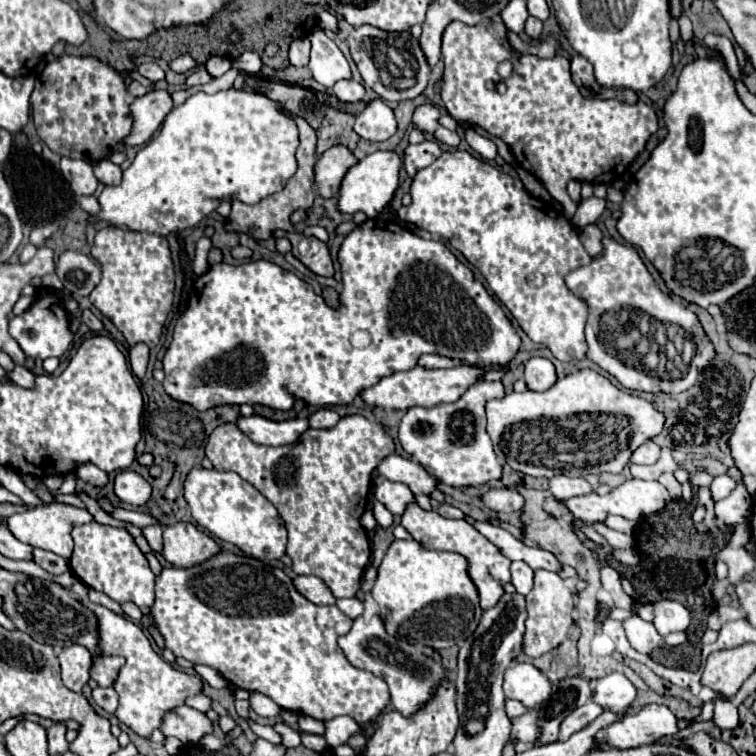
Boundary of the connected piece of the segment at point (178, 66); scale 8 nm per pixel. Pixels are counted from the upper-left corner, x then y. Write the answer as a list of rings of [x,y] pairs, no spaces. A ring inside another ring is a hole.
[[[184,54],[184,56],[180,56],[180,58],[176,58],[176,60],[170,62],[170,68],[176,70],[176,72],[190,72],[190,70],[194,70],[196,66],[198,66],[198,64],[196,64],[196,60],[194,60],[190,54]]]

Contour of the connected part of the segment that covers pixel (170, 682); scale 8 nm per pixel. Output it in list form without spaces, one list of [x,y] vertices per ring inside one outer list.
[[[80,600],[80,602],[88,610],[92,610],[94,616],[98,618],[100,652],[104,656],[122,656],[126,660],[126,664],[120,668],[120,672],[112,684],[120,696],[120,704],[114,712],[116,718],[122,724],[128,724],[128,728],[132,732],[136,732],[138,736],[150,740],[152,730],[162,728],[162,720],[164,720],[166,712],[182,706],[188,696],[202,692],[202,678],[198,674],[186,674],[186,672],[174,668],[172,664],[168,664],[164,658],[160,658],[152,650],[150,640],[146,638],[142,628],[136,626],[134,622],[130,622],[128,618],[118,616],[118,614],[110,612],[108,608],[94,604],[90,600]]]

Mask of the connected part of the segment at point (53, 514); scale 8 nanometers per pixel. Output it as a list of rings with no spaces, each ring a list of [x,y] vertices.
[[[52,502],[52,504],[42,504],[42,506],[36,506],[36,508],[28,508],[20,514],[12,514],[8,518],[8,530],[20,542],[26,542],[34,548],[50,550],[50,552],[54,552],[54,554],[68,560],[68,556],[72,554],[72,536],[70,536],[70,532],[72,532],[74,526],[86,524],[86,522],[92,522],[92,516],[88,514],[88,510],[76,508],[76,506],[70,506],[70,504]]]

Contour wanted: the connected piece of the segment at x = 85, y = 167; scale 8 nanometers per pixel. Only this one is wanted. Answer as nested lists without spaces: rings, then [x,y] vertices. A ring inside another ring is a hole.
[[[62,158],[60,170],[64,180],[70,184],[72,192],[76,196],[92,196],[98,188],[98,180],[92,172],[92,166],[84,160],[72,160],[72,158]]]

